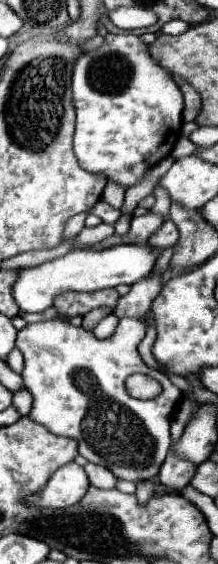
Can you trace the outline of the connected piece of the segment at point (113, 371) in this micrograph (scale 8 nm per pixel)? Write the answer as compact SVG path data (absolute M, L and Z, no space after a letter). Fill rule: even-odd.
M125 317L119 321L119 329L115 331L115 335L101 341L83 327L75 327L67 321L53 319L27 325L17 335L17 349L23 353L25 359L25 369L21 377L25 381L25 387L33 395L33 405L35 405L29 417L45 425L51 433L59 437L75 439L79 443L79 453L87 461L95 465L105 465L117 479L135 483L157 477L171 447L171 435L169 435L171 413L175 411L179 397L183 397L183 393L169 381L169 377L163 371L147 367L139 357L137 345L145 337L145 329L147 321ZM133 373L147 373L149 377L157 379L163 387L161 395L151 401L129 397L129 393L125 391L125 379Z

